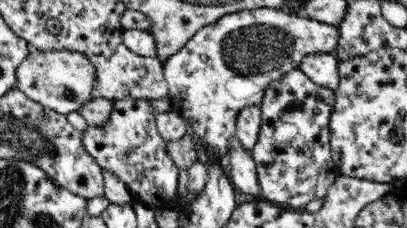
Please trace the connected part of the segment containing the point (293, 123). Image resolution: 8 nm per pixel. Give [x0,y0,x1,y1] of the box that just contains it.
[252,69,338,210]

